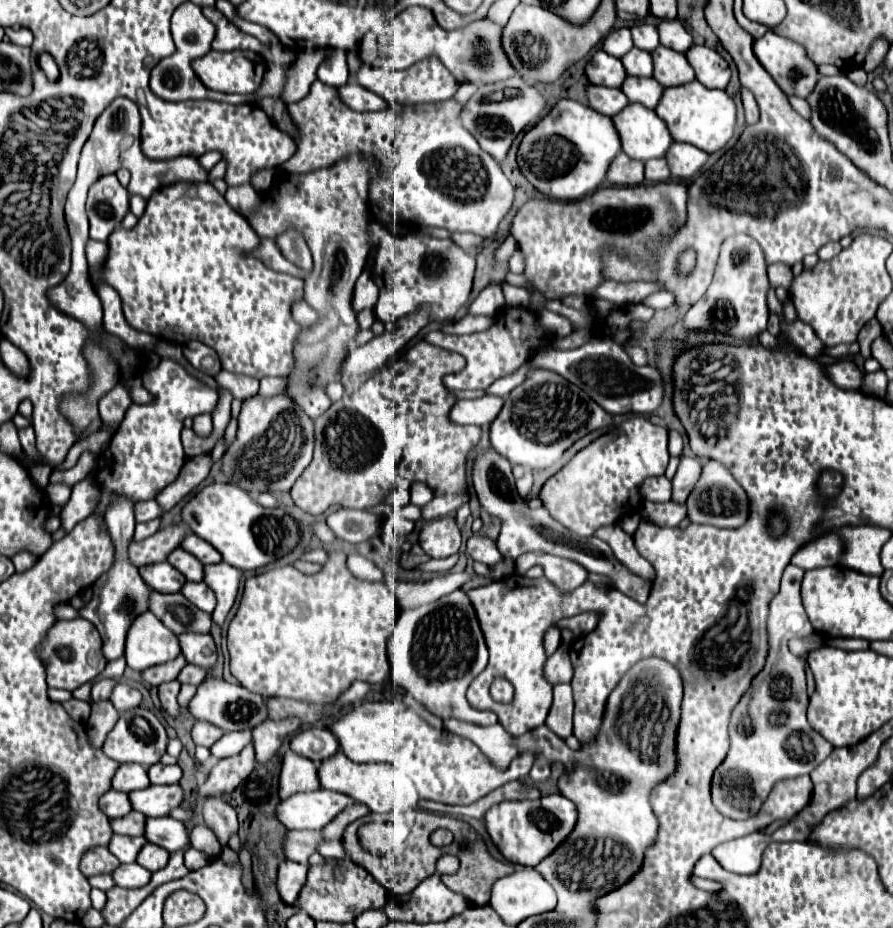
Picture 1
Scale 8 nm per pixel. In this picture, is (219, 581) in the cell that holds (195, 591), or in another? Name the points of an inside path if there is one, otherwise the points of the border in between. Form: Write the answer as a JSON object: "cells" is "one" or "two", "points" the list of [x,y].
{"cells":"two","points":[[204,581],[205,584],[209,586],[209,588],[213,589],[214,595],[217,597],[217,605],[215,611],[212,614]]}

